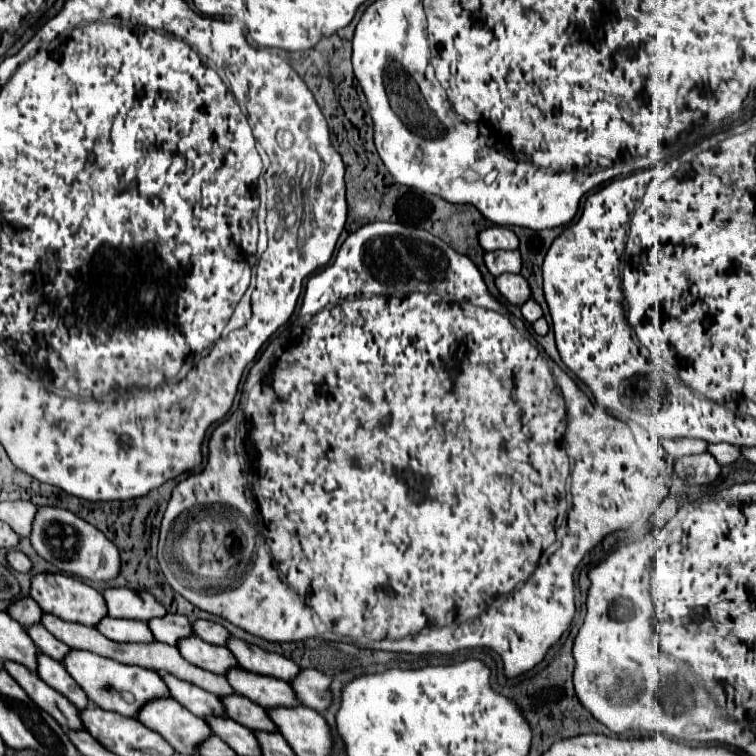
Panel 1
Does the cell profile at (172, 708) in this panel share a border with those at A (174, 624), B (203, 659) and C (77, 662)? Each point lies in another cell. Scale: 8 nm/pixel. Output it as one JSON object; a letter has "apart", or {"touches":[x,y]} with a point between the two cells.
{"A":"apart","B":"apart","C":{"touches":[150,702]}}

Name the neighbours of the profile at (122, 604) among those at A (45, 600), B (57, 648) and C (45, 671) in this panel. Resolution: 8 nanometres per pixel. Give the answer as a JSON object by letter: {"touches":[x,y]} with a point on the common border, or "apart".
{"A":{"touches":[105,603]},"B":"apart","C":"apart"}

